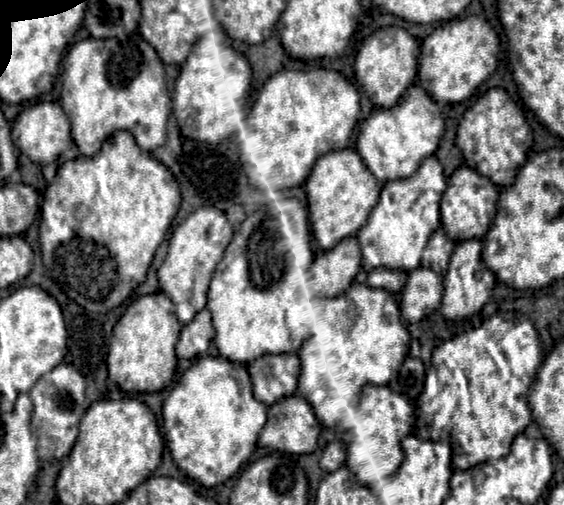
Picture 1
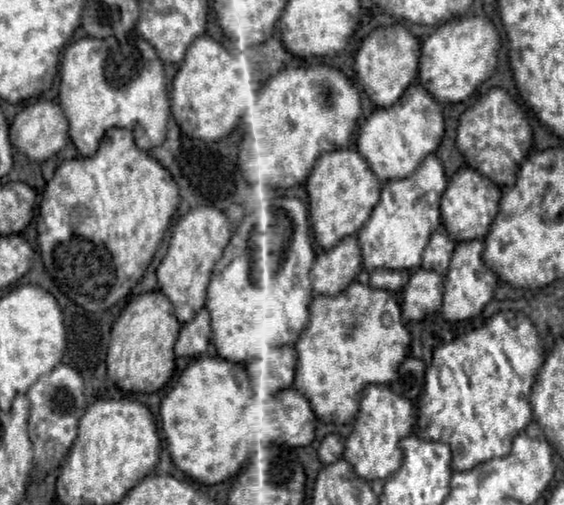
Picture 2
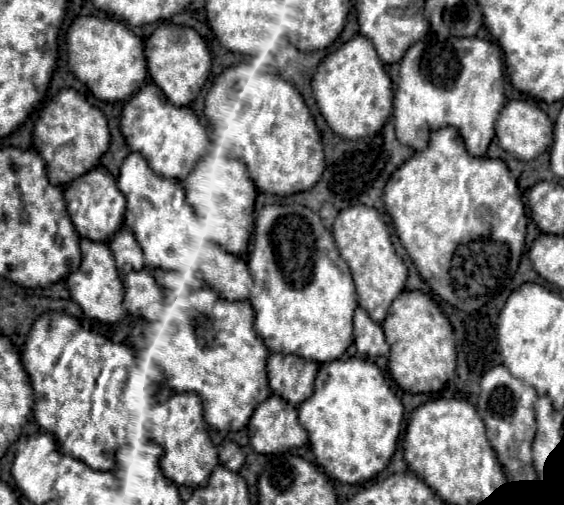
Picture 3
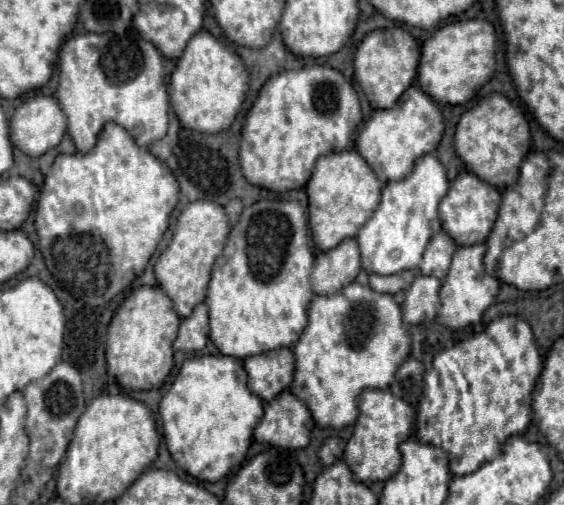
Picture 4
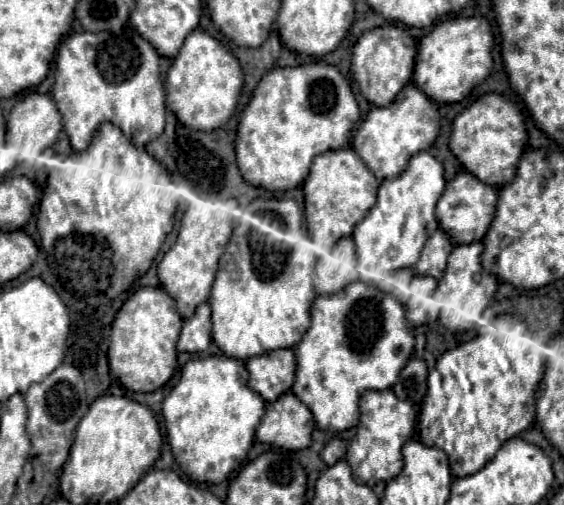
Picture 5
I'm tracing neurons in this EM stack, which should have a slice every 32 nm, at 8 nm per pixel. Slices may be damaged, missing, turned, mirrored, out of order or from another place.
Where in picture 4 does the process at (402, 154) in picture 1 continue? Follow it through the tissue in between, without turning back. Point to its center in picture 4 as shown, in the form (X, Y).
(394, 138)

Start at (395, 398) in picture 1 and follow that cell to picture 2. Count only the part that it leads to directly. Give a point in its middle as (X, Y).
(374, 449)

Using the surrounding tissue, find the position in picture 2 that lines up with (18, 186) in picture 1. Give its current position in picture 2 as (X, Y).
(17, 186)

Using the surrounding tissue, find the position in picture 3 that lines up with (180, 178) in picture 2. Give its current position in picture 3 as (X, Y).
(382, 178)

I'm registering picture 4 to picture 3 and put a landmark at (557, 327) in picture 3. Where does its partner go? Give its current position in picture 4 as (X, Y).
(5, 323)

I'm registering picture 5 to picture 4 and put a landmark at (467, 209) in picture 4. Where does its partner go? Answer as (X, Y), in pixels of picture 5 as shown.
(464, 208)

